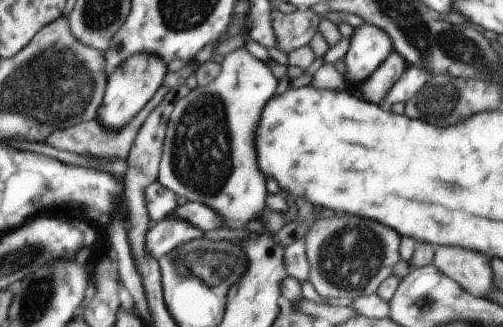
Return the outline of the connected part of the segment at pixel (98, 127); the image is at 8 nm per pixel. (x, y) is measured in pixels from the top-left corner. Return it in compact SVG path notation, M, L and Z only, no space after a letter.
M160 86L155 97L135 116L134 120L128 124L127 128L122 130L109 129L98 119L92 119L90 122L85 122L69 129L56 131L47 138L46 144L60 150L78 152L78 154L92 154L94 157L107 157L109 160L114 160L116 158L128 160L128 154L130 154L130 150L132 150L134 146L141 126L145 123L148 116L152 114L152 111L164 100L164 95L167 91L168 88Z

